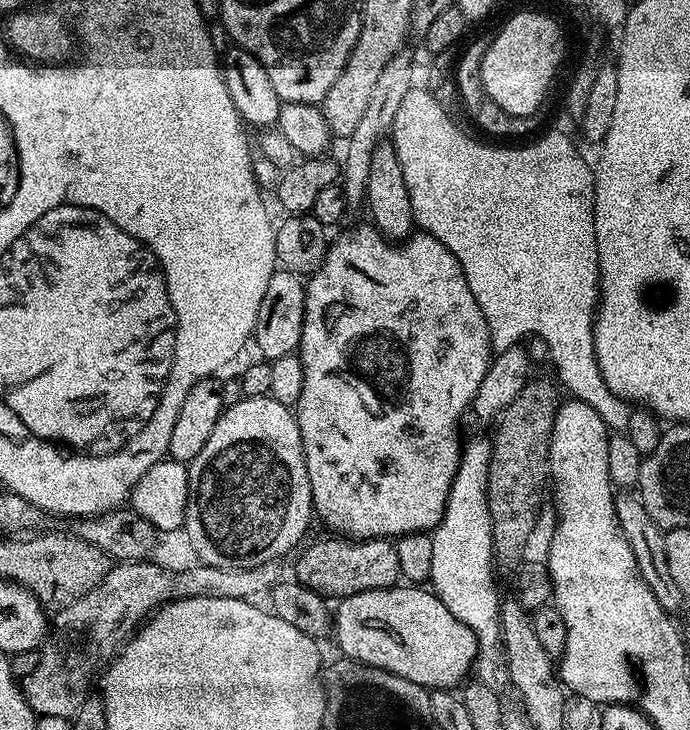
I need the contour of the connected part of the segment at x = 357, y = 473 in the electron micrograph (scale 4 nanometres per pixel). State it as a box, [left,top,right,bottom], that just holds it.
[294,222,493,540]

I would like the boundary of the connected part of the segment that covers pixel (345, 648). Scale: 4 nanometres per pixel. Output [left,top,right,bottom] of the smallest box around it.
[334,587,478,690]

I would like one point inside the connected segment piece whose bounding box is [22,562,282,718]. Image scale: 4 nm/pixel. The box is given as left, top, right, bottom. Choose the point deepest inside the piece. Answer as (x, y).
(83, 635)

